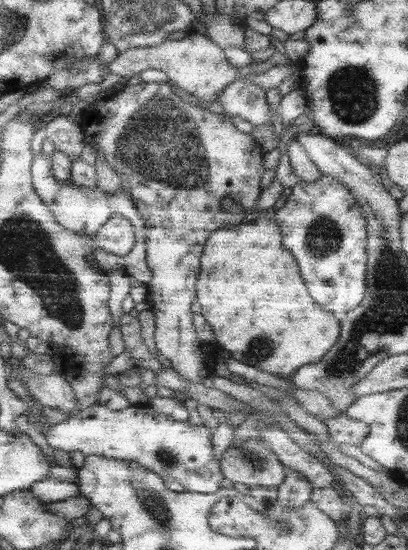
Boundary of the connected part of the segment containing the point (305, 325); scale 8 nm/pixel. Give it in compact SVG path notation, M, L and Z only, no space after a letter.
M270 214L246 225L212 233L203 247L199 264L195 301L200 303L201 313L212 327L215 341L232 359L288 379L298 368L320 361L337 342L339 319L310 299L298 265L282 247L280 230Z

